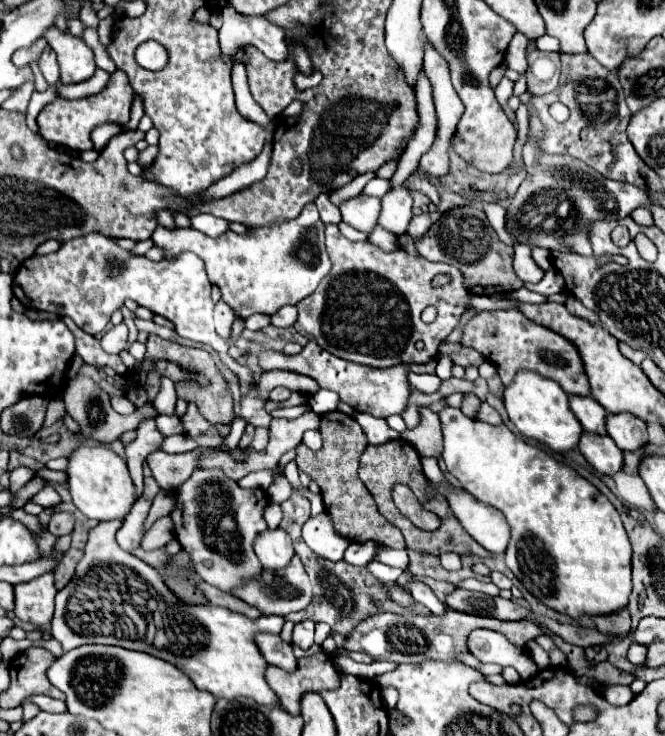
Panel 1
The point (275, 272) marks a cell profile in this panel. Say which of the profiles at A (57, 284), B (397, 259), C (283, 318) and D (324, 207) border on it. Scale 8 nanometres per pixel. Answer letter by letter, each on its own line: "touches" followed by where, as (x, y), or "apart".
A: touches (199, 257)
B: touches (329, 270)
C: touches (282, 307)
D: touches (319, 214)

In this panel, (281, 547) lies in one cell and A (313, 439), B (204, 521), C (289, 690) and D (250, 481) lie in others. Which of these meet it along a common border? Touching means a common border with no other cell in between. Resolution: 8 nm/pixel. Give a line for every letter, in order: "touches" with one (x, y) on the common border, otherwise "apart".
A: apart
B: touches (255, 552)
C: apart
D: apart

